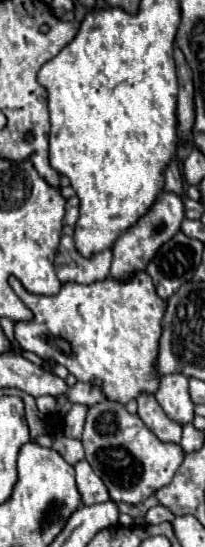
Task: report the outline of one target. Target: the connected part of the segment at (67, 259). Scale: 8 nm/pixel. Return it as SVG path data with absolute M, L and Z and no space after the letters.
M62 235L60 247L54 259L54 269L62 283L88 285L94 281L104 281L110 275L110 261L112 261L110 249L86 259L76 251L74 239L68 235Z

